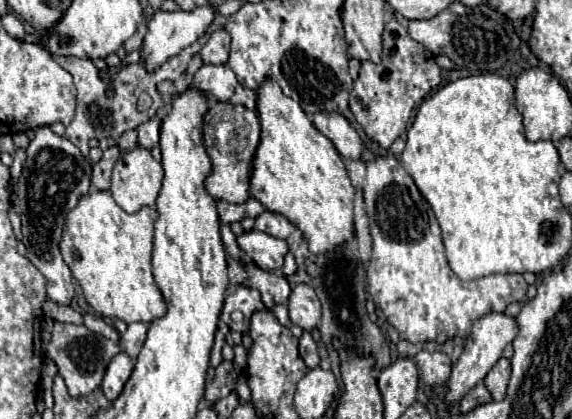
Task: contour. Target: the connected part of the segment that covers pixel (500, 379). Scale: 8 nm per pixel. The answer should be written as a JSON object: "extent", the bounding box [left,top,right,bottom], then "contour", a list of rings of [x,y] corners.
{"extent":[484,359,510,401],"contour":[[[500,359],[492,369],[490,373],[486,375],[484,383],[488,387],[488,391],[492,393],[492,399],[494,401],[502,401],[506,397],[506,387],[510,379],[510,361],[508,359]]]}

